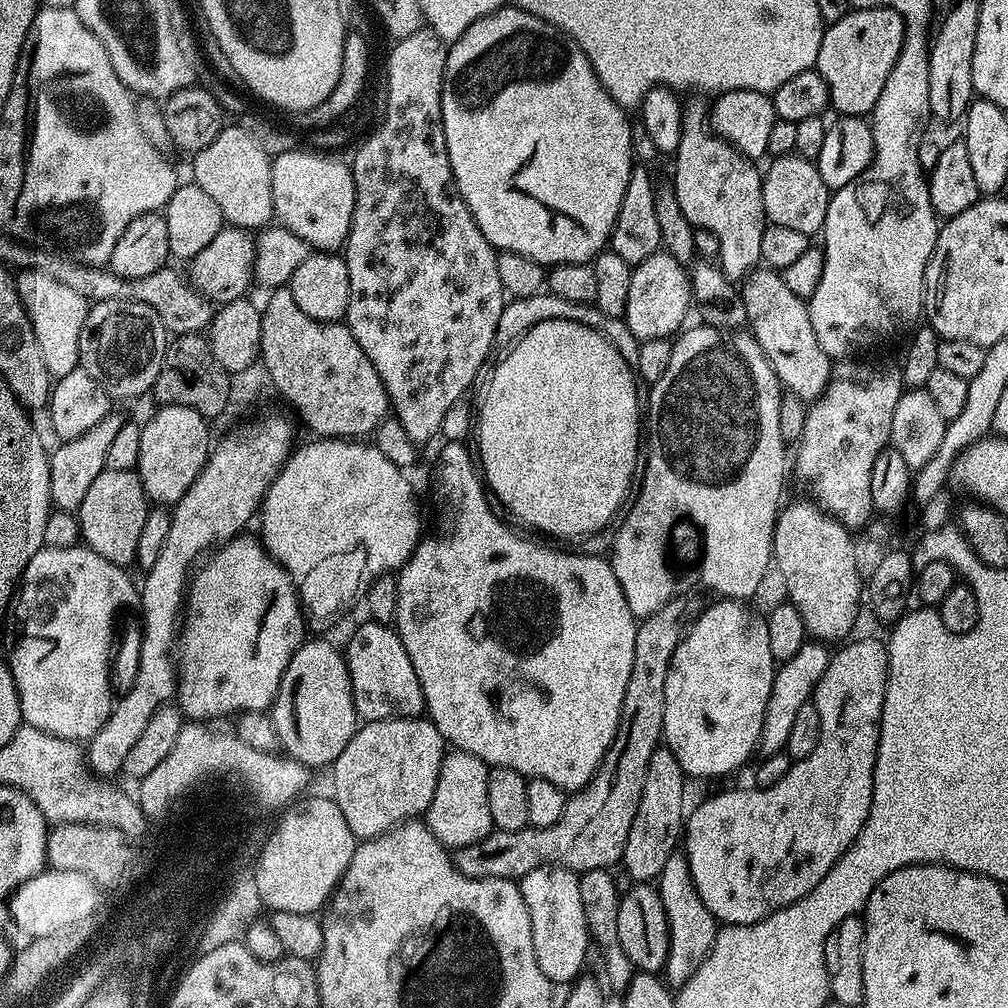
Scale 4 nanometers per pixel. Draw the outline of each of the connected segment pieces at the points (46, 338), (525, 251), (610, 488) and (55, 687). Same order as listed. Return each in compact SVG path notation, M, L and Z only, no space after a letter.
M26 268L17 271L14 277L18 296L33 326L34 338L38 338L38 347L42 349L42 362L46 362L48 375L59 378L70 374L70 370L80 367L80 339L90 301L42 268Z
M502 7L480 20L475 20L466 30L466 34L451 41L442 82L442 126L446 134L446 150L450 154L452 179L456 181L456 189L460 191L474 222L493 248L500 252L522 254L534 262L551 266L586 264L609 247L614 222L626 194L626 182L630 182L634 167L631 146L633 121L628 116L629 113L618 102L614 102L614 98L610 98L598 74L594 74L594 66L590 66L590 58L586 58L580 47L573 40L565 38L559 28L531 16L529 12L523 12L520 8Z
M550 319L532 327L523 338L503 353L502 359L504 361L493 370L492 377L480 396L480 408L478 404L478 411L474 416L474 440L476 436L476 444L480 447L478 464L491 495L495 499L497 496L504 503L505 510L514 519L521 520L526 527L533 528L536 532L545 532L548 536L557 536L560 540L572 540L575 536L591 538L595 532L605 531L609 527L608 523L617 519L618 513L629 499L628 487L632 484L632 475L635 472L637 475L638 461L642 456L642 396L641 393L640 396L636 393L638 377L633 365L628 364L626 358L622 358L622 354L618 354L618 350L614 350L612 343L600 332L568 319Z
M77 546L74 548L50 548L43 547L30 558L23 576L20 577L19 585L12 597L11 604L8 605L4 620L4 652L3 655L8 661L8 673L14 678L14 686L18 690L20 699L20 714L25 725L36 727L46 734L68 739L75 742L87 742L91 740L98 730L110 718L114 707L114 695L112 696L112 680L108 677L108 659L112 656L112 631L116 628L116 615L123 608L135 609L140 602L137 581L132 581L127 576L125 569L114 562L106 562L102 554L94 554L94 550Z

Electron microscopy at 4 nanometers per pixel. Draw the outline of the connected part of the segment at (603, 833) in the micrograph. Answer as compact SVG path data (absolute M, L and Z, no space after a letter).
M675 596L662 610L643 617L636 625L634 638L634 666L630 670L630 682L626 682L626 698L622 706L622 714L618 722L618 730L610 750L602 758L594 778L582 790L571 793L566 802L566 810L562 810L562 818L549 828L527 827L517 832L501 832L494 830L482 842L474 842L474 846L462 846L455 849L456 869L470 878L502 878L519 881L521 876L530 874L538 866L557 864L559 868L568 868L577 874L593 872L599 868L612 870L623 861L626 850L626 838L630 834L630 822L634 822L634 814L638 814L638 802L642 802L642 786L646 786L646 770L650 766L650 754L661 747L664 735L664 711L666 710L666 674L670 670L670 658L674 658L674 650L680 639L692 623L704 612L706 600L700 596Z

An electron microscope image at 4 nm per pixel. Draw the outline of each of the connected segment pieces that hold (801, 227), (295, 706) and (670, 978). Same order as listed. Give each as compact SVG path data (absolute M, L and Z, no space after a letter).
M795 154L777 156L771 163L768 172L766 168L762 176L762 202L767 223L798 230L809 238L815 237L815 232L817 235L826 222L826 210L830 199L830 190L826 182L822 182L822 174L818 174L813 161Z
M305 639L282 674L270 715L279 747L289 757L307 766L331 765L358 727L345 653L328 640Z
M677 850L666 858L658 877L658 887L662 898L662 910L666 910L668 923L668 957L662 969L662 976L673 989L679 990L685 982L702 966L706 954L714 946L718 922L702 906L698 890L694 890L694 878L690 878L690 866L683 851Z

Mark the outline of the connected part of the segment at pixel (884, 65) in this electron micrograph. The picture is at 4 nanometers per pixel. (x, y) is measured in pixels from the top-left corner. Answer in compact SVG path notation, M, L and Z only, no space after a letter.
M852 8L849 10L849 12L844 15L842 18L838 18L838 22L834 22L833 24L827 25L824 30L824 37L822 38L822 46L818 46L818 58L816 59L816 67L815 71L819 72L820 77L824 79L826 82L826 86L828 87L828 103L831 105L831 107L834 109L835 107L837 108L837 113L839 113L840 116L863 116L867 117L869 114L872 113L874 110L874 106L878 102L878 94L882 94L882 86L886 86L886 82L890 79L893 79L894 73L892 72L896 68L896 63L899 62L900 60L900 51L903 50L905 44L906 48L906 25L904 23L904 19L902 18L902 14L898 14L898 10L890 10L889 8Z

